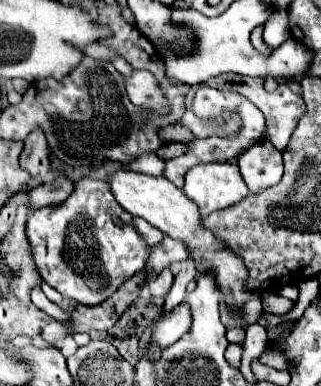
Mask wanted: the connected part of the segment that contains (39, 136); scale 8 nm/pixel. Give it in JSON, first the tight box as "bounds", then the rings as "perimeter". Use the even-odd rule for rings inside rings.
{"bounds":[21,128,49,190],"perimeter":[[[35,128],[29,136],[27,136],[27,140],[25,140],[25,150],[23,150],[23,154],[21,154],[21,166],[27,170],[27,172],[31,172],[31,176],[33,176],[33,180],[31,180],[31,186],[27,188],[27,190],[31,190],[31,188],[35,188],[35,186],[39,186],[39,184],[43,184],[45,180],[45,176],[47,176],[47,172],[49,172],[49,146],[47,146],[47,138],[45,138],[45,132],[41,130],[41,128]]]}

